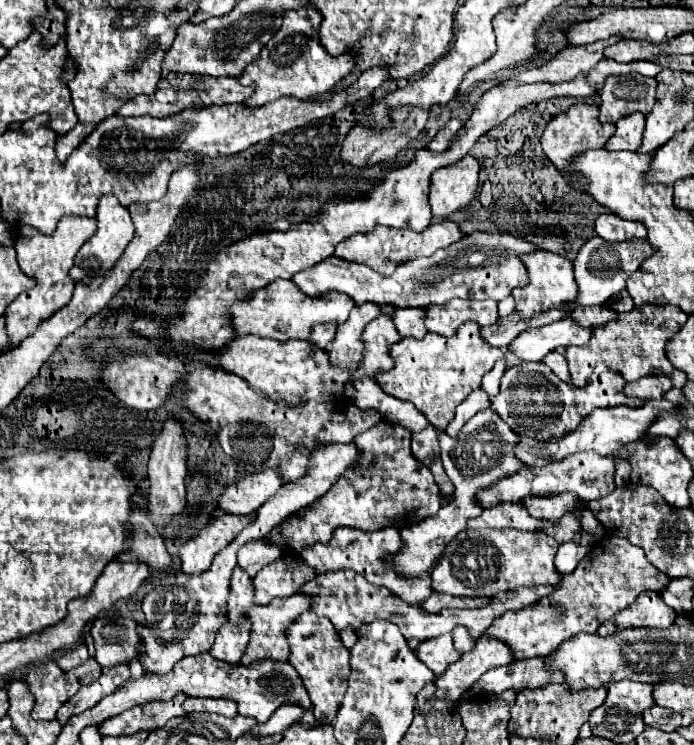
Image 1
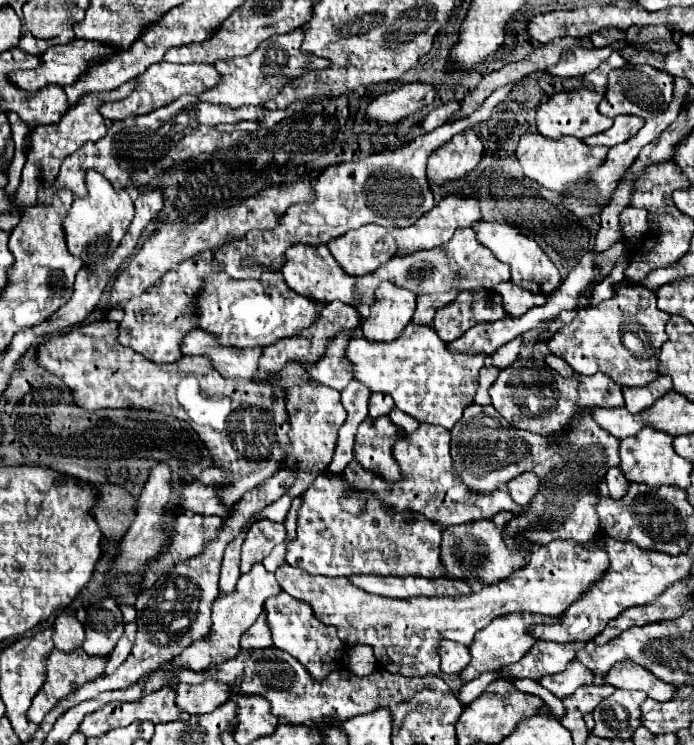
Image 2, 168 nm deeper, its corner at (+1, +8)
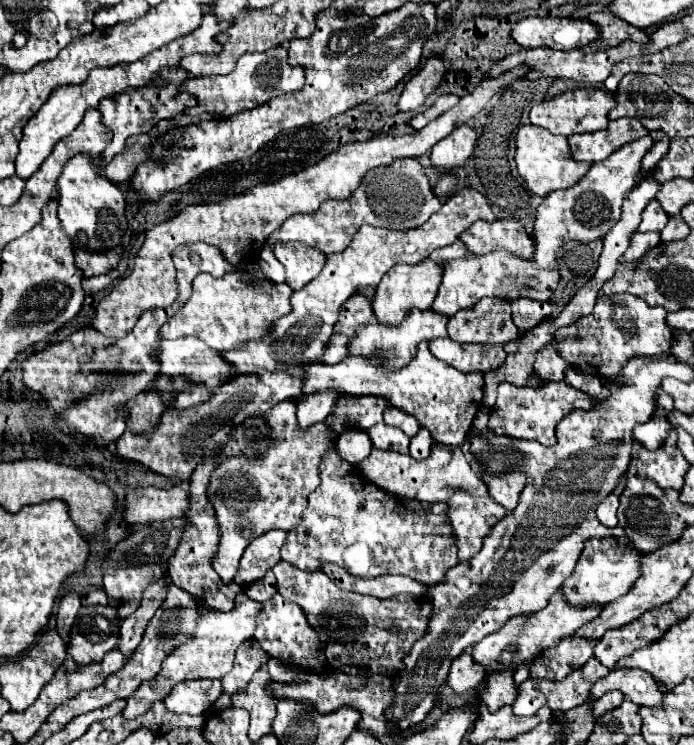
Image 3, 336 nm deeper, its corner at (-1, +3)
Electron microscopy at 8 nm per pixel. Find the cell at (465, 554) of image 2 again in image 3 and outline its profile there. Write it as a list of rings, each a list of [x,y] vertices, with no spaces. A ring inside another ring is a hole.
[[[456,492],[448,500],[448,518],[454,530],[454,540],[458,546],[458,560],[468,562],[480,552],[484,538],[490,534],[496,522],[504,516],[504,508],[492,498],[472,500],[464,492]]]

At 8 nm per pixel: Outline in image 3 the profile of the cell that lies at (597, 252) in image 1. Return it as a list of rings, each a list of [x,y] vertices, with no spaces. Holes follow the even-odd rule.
[[[448,338],[430,340],[432,354],[462,372],[488,372],[504,362],[502,344],[454,344]]]

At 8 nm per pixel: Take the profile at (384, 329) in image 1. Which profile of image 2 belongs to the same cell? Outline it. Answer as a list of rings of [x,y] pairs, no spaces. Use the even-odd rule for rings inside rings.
[[[382,281],[376,291],[376,301],[370,305],[368,319],[362,321],[362,333],[368,341],[396,339],[412,321],[416,311],[416,293],[396,283]]]

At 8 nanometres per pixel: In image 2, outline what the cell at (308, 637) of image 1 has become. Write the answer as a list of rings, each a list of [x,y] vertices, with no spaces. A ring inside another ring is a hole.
[[[282,591],[264,603],[264,611],[266,611],[266,623],[272,633],[272,645],[298,659],[316,681],[324,679],[330,671],[342,669],[344,643],[338,639],[334,627],[328,627],[314,617],[308,603],[302,603]]]

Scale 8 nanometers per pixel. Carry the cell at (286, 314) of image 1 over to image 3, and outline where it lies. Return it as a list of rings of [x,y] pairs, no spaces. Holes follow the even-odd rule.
[[[228,272],[222,278],[210,274],[198,274],[192,282],[192,296],[180,308],[168,324],[164,324],[160,336],[174,340],[180,336],[196,336],[204,340],[212,350],[224,352],[232,348],[244,348],[250,342],[266,338],[274,322],[292,312],[292,290],[288,284],[276,284],[270,280],[256,280],[246,272]]]

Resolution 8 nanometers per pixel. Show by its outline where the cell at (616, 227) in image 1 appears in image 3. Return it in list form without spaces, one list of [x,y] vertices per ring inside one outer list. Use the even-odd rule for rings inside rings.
[[[652,200],[642,212],[642,222],[638,226],[638,232],[648,232],[648,230],[658,230],[660,232],[666,222],[668,222],[666,212],[660,208],[658,200]]]

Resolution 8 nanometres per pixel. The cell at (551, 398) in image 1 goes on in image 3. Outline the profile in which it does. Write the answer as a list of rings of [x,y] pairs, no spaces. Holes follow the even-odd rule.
[[[500,382],[498,386],[498,400],[494,408],[490,408],[490,422],[488,426],[496,434],[536,440],[544,446],[552,446],[552,436],[556,430],[556,424],[572,410],[586,408],[590,410],[598,400],[588,396],[586,392],[580,392],[572,388],[566,382],[548,382],[540,386],[512,386],[508,382]]]

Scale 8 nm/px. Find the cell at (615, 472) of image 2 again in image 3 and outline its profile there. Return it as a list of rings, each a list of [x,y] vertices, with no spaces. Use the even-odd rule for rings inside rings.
[[[612,492],[612,494],[608,494],[606,496],[606,500],[598,506],[598,520],[602,522],[602,524],[606,524],[608,528],[612,528],[612,526],[616,526],[618,524],[618,520],[616,520],[616,510],[618,510],[618,496]]]

